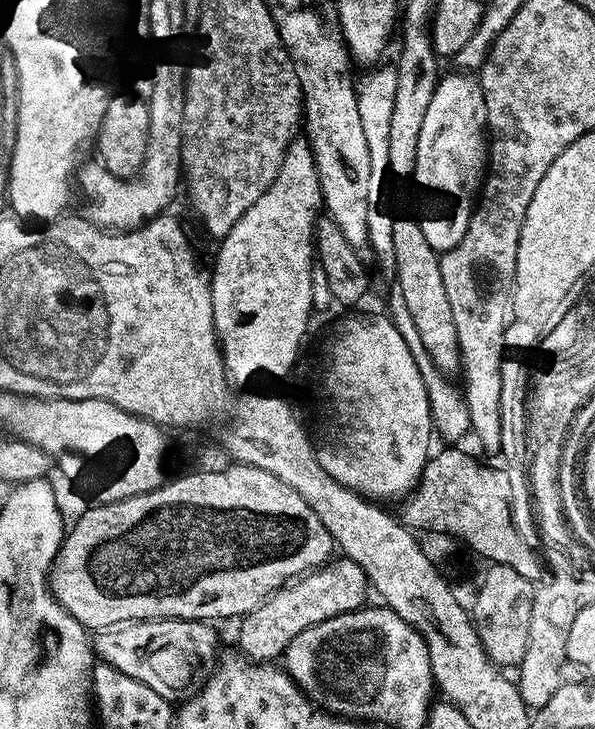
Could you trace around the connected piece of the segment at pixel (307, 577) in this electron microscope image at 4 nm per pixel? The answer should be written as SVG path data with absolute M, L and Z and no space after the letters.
M333 558L327 564L321 564L319 568L313 568L276 589L253 612L245 614L239 621L239 651L253 662L275 661L283 655L286 646L298 638L298 634L302 634L302 630L318 622L326 622L326 618L365 607L364 595L369 595L369 592L368 576L362 566L347 558Z

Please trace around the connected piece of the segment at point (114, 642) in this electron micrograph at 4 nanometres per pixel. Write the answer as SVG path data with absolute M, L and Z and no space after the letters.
M127 620L99 629L94 636L94 652L103 663L130 674L172 702L175 696L191 693L217 663L216 632L212 628L202 620Z

